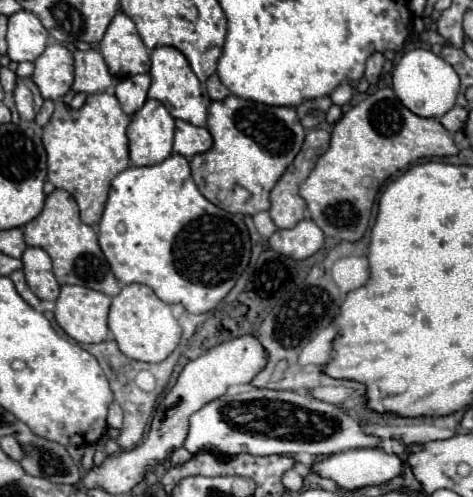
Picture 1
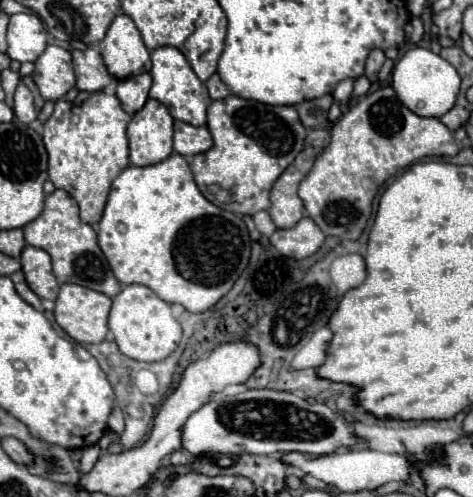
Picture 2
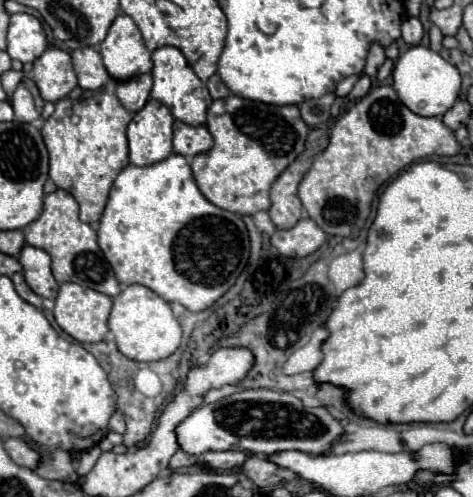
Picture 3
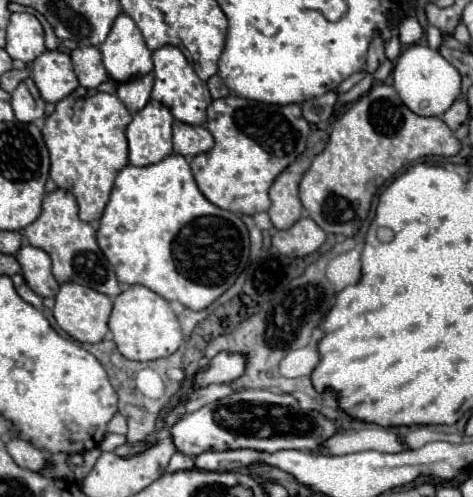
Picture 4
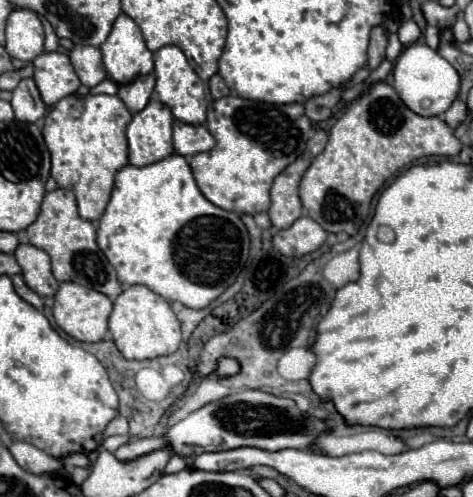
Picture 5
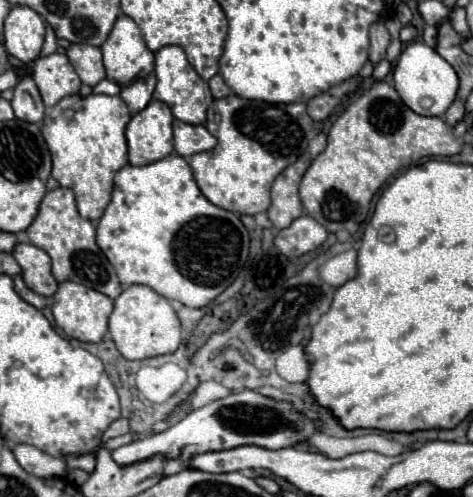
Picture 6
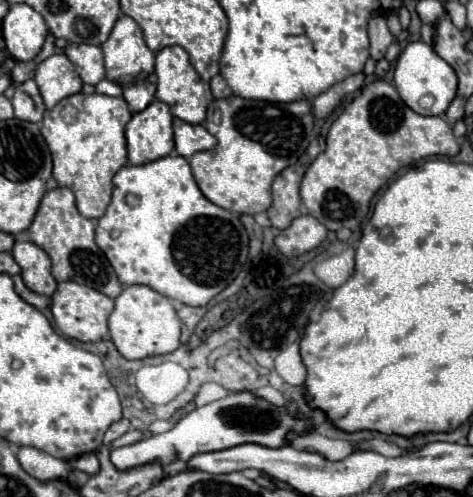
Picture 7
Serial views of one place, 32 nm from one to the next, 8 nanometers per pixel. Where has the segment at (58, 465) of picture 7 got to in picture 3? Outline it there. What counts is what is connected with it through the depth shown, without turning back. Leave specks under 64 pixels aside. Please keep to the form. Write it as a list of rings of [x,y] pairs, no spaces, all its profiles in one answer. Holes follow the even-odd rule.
[[[8,438],[4,440],[4,448],[6,452],[10,454],[10,458],[20,464],[20,466],[26,466],[26,468],[36,468],[38,460],[40,460],[40,454],[36,450],[32,450],[24,440],[20,438]]]

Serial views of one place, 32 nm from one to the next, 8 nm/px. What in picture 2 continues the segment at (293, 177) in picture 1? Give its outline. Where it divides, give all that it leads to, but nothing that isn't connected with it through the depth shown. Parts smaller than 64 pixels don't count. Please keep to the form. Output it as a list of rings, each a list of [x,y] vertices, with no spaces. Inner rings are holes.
[[[304,148],[296,160],[284,170],[270,192],[270,218],[278,228],[292,228],[304,216],[304,204],[298,196],[298,186],[310,172],[316,160],[314,148]]]

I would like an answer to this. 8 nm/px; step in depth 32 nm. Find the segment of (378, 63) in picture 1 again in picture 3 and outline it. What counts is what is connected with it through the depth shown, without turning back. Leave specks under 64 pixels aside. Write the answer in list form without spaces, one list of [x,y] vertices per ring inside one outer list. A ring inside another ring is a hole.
[[[374,44],[374,46],[370,48],[370,52],[368,52],[368,60],[366,60],[366,70],[364,70],[364,74],[368,74],[372,80],[376,80],[376,72],[378,72],[378,68],[384,64],[384,60],[386,60],[384,48],[380,48],[378,44]]]

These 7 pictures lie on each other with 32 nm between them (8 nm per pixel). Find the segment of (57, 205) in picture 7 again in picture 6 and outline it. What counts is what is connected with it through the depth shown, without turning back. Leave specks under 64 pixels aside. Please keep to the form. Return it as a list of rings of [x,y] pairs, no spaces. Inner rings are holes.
[[[56,188],[52,192],[46,192],[40,204],[40,212],[36,220],[28,226],[26,234],[34,246],[42,248],[52,258],[52,274],[58,282],[78,282],[106,294],[112,300],[120,296],[122,284],[118,282],[112,264],[106,260],[104,252],[96,244],[94,224],[78,214],[74,192],[70,188]]]

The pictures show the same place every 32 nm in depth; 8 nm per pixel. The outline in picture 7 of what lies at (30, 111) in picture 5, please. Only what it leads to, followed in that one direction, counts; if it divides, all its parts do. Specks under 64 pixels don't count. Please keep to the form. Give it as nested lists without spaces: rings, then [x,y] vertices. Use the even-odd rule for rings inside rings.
[[[26,80],[20,86],[16,86],[12,106],[14,106],[14,116],[26,122],[40,122],[46,110],[34,80]]]

